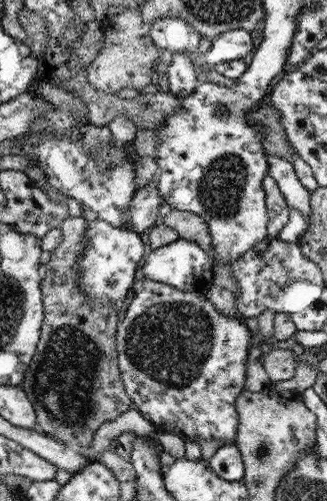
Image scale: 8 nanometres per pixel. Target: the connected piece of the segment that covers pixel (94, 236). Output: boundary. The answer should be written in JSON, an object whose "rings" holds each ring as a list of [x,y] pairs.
{"rings":[[[99,217],[89,221],[88,235],[85,235],[85,254],[79,260],[79,281],[84,292],[87,292],[87,297],[103,304],[112,302],[117,307],[122,304],[131,290],[131,284],[135,282],[135,270],[145,250],[139,235],[125,228],[117,228]]]}

